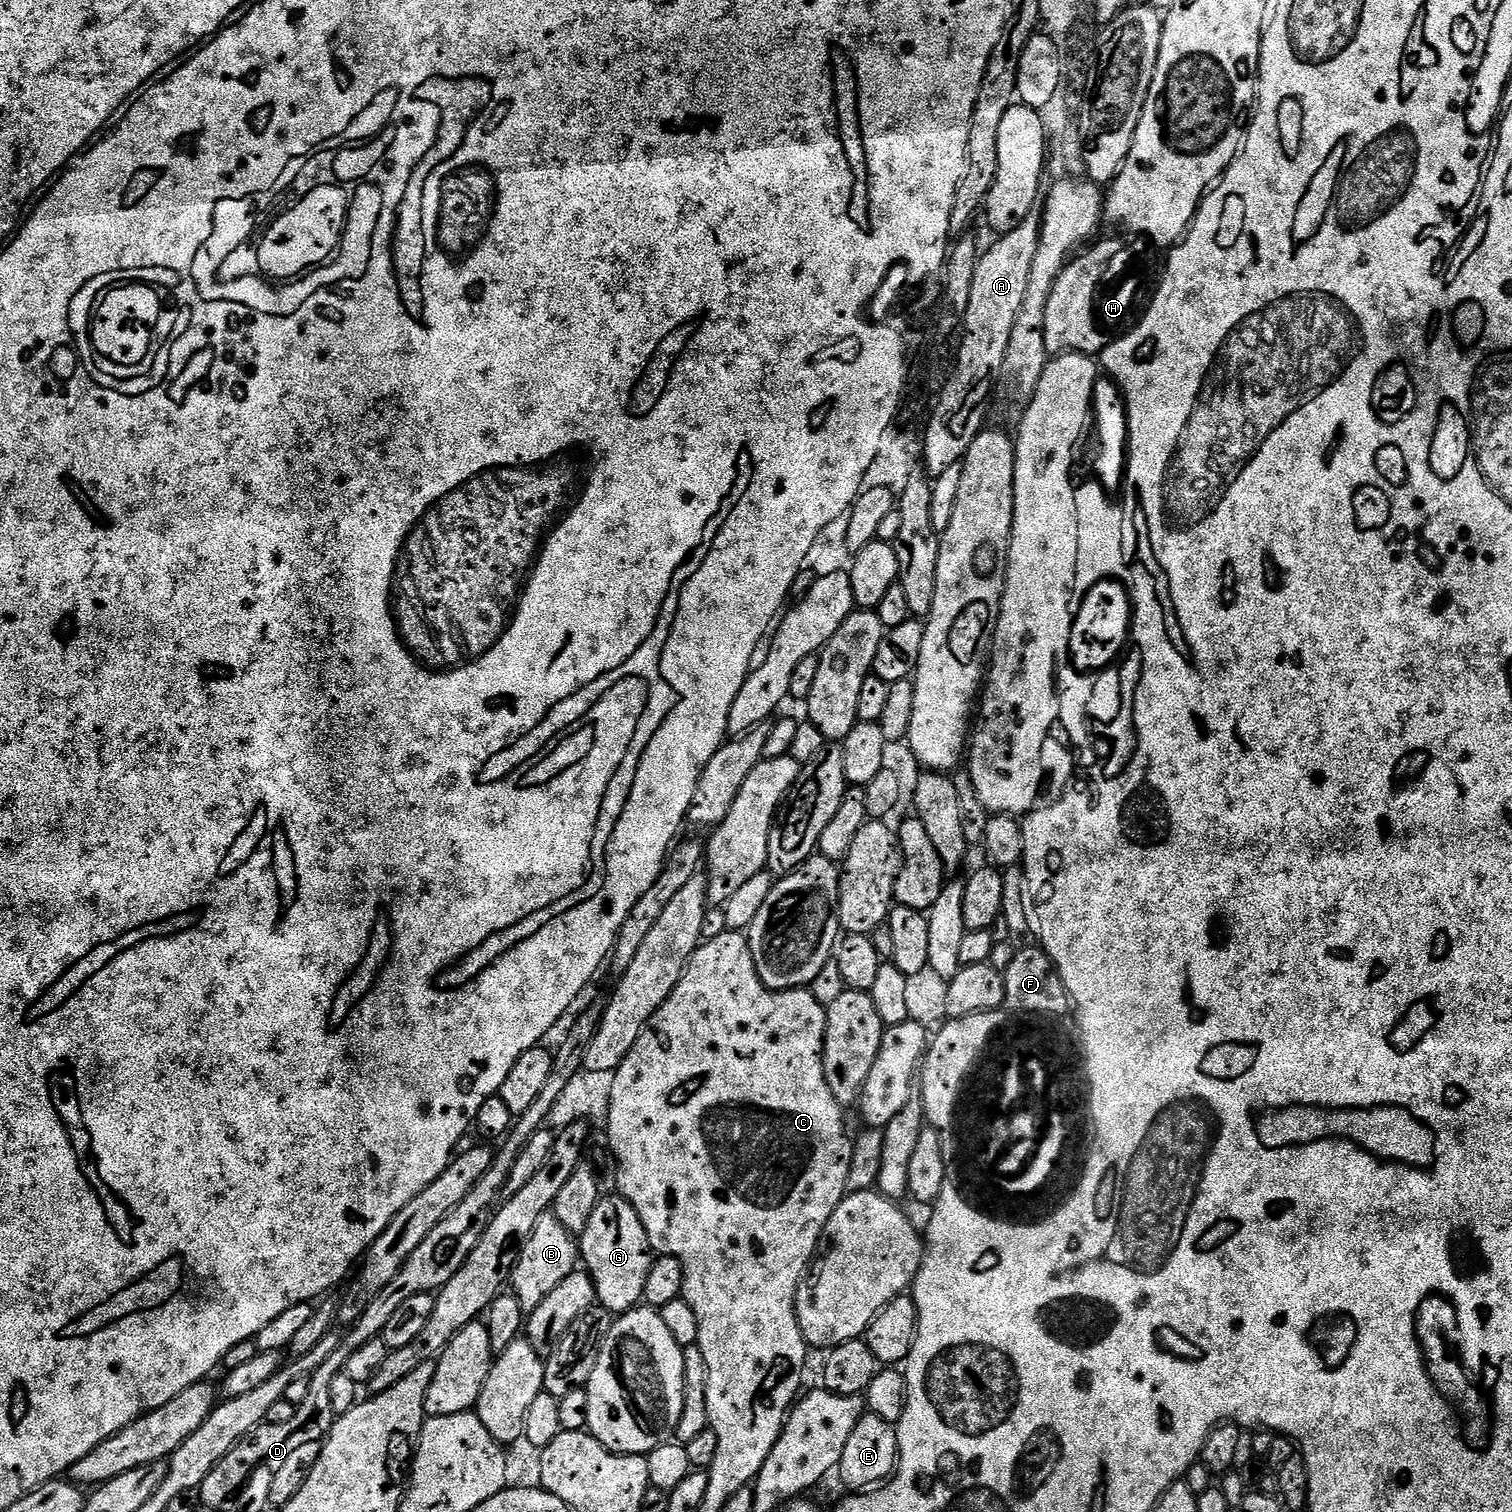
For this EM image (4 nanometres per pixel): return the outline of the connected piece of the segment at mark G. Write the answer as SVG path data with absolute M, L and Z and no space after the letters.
M619 1194L605 1195L600 1199L594 1214L590 1214L590 1222L586 1222L586 1230L579 1233L578 1252L582 1257L583 1267L592 1277L599 1307L607 1308L613 1314L623 1314L631 1312L644 1300L646 1278L650 1274L654 1253L652 1247L648 1244L648 1235L634 1210L634 1206L623 1196Z

